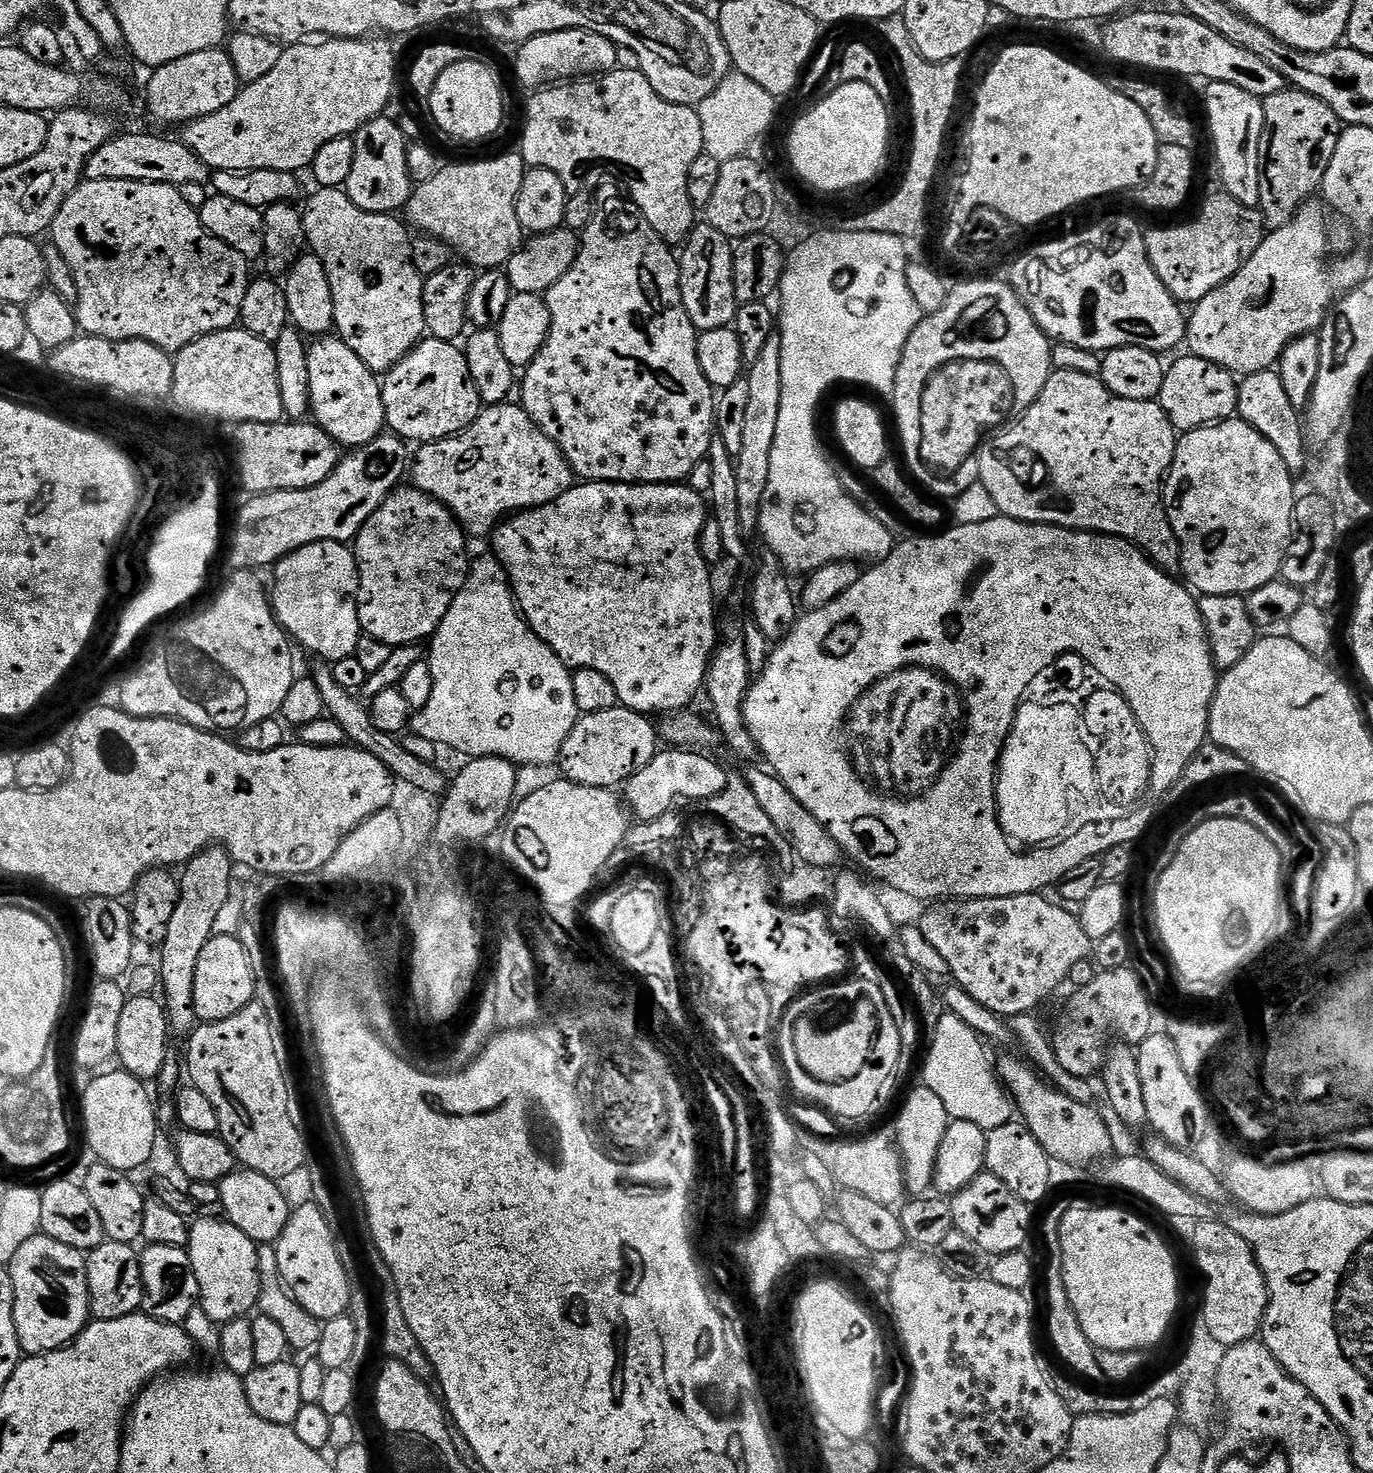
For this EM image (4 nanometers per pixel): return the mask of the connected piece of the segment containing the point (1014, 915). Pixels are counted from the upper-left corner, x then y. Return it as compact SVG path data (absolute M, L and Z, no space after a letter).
M1031 892L1002 898L982 898L981 900L961 900L949 898L933 903L918 920L922 934L938 954L942 954L955 987L966 990L974 1002L982 1002L986 1010L1001 1018L1027 1016L1037 1011L1036 1007L1067 981L1075 964L1089 959L1094 942L1082 930L1079 915L1062 910L1055 899L1047 895Z

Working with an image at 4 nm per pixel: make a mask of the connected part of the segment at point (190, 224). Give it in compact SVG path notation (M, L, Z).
M84 180L58 210L50 240L66 258L78 286L74 311L81 333L111 340L145 340L175 354L198 338L239 325L242 298L250 283L250 261L205 230L199 211L183 200L175 184Z

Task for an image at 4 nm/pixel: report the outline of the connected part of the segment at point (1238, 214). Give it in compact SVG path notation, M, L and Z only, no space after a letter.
M1227 194L1212 196L1189 224L1173 228L1148 228L1144 233L1146 250L1154 270L1181 305L1195 306L1210 290L1222 286L1258 250L1266 229L1264 217Z

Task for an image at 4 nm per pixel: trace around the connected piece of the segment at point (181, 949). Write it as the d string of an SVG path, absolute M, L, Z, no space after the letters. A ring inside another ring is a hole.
M213 846L204 848L193 860L183 865L181 872L184 873L179 873L178 876L180 881L178 906L174 910L174 918L170 918L170 930L166 930L164 943L159 945L161 952L159 987L162 989L162 993L164 992L162 1003L164 1011L168 1014L168 1027L175 1035L177 1032L181 1038L191 1036L198 1023L196 1007L194 1006L194 973L198 971L198 957L202 955L202 949L206 946L206 942L210 942L216 935L214 922L218 918L219 911L222 910L223 903L228 901L229 896L233 895L232 868L234 869L234 861L230 853L225 848Z

